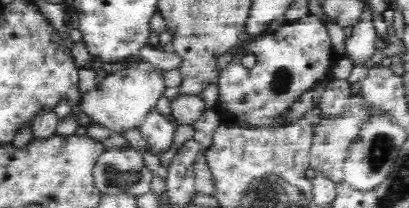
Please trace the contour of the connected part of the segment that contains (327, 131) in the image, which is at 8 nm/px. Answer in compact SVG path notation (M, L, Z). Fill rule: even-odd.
M352 92L342 106L342 112L324 113L315 111L315 120L312 127L309 166L335 185L342 184L344 180L344 164L350 154L350 148L360 138L362 128L374 118L373 102L365 98L364 92Z

